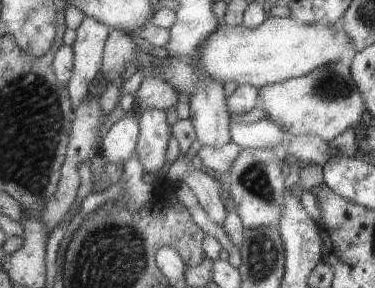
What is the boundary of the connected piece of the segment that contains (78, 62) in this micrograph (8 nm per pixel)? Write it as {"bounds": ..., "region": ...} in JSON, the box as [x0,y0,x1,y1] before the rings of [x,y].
{"bounds":[66,16,110,109],"region":[[[88,16],[83,17],[75,30],[75,41],[72,46],[73,69],[66,84],[72,109],[89,95],[87,87],[100,71],[103,49],[110,31],[103,23],[98,23]]]}

